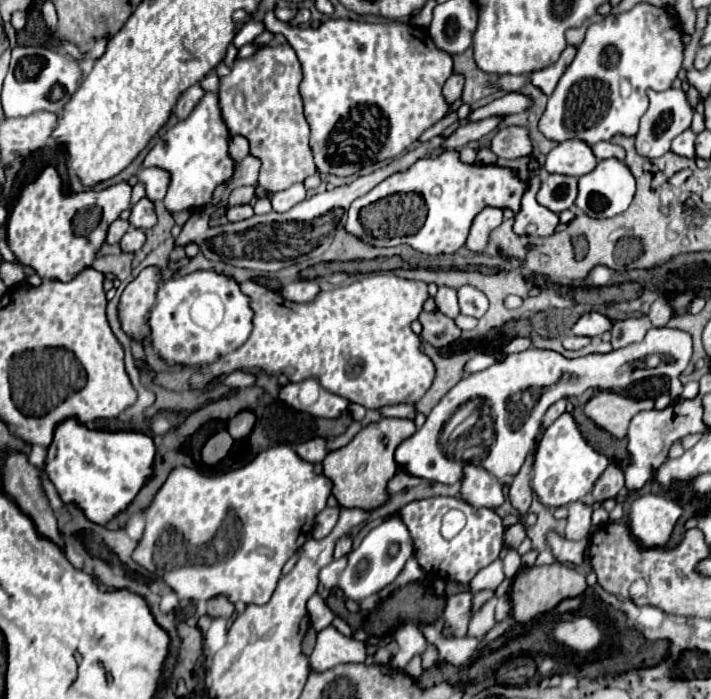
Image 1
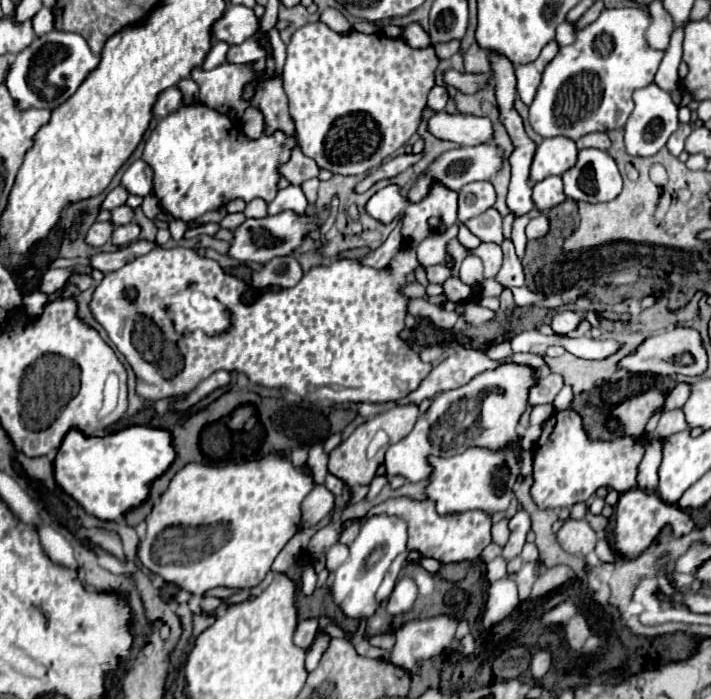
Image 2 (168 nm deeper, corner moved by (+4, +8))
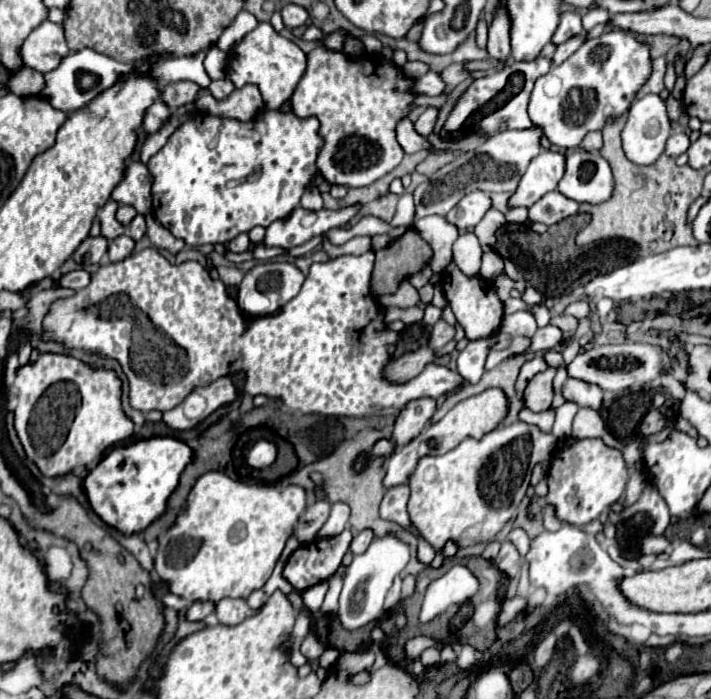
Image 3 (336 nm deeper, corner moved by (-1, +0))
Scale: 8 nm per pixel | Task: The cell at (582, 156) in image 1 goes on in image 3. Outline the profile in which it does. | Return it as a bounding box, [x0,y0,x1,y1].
[509,149,565,207]

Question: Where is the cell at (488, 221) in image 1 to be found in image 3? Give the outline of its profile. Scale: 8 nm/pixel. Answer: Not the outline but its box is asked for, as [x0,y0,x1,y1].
[447,191,491,229]

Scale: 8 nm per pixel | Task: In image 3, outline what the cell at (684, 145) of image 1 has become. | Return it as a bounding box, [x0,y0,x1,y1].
[665,131,691,157]

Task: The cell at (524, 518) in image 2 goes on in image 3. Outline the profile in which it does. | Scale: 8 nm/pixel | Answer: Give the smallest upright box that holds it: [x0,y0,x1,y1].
[495,541,521,577]

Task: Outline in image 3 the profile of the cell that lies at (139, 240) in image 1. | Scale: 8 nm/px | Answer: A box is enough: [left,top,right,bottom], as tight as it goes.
[109,235,135,263]

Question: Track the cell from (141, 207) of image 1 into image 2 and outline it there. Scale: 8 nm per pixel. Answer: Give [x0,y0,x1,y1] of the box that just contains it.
[110,205,134,227]

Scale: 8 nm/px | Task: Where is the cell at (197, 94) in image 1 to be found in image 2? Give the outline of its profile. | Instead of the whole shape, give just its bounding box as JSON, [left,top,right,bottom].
[152,87,182,119]

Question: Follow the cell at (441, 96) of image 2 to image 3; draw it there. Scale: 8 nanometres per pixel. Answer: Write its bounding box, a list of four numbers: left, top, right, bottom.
[415,107,439,135]

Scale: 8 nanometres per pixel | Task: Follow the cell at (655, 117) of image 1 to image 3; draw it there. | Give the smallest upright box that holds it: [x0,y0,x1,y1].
[621,93,671,165]

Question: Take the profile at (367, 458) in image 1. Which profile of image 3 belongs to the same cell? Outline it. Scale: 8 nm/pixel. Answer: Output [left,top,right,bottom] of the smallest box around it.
[373,399,435,457]

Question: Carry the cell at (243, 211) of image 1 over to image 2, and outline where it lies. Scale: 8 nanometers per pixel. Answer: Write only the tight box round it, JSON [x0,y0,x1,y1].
[220,213,244,231]

